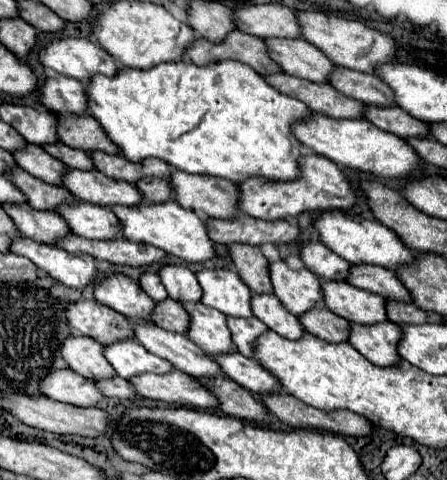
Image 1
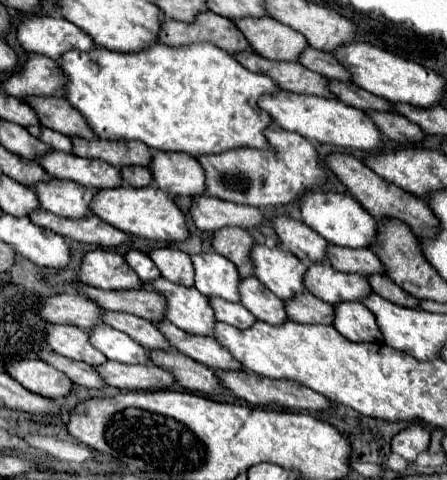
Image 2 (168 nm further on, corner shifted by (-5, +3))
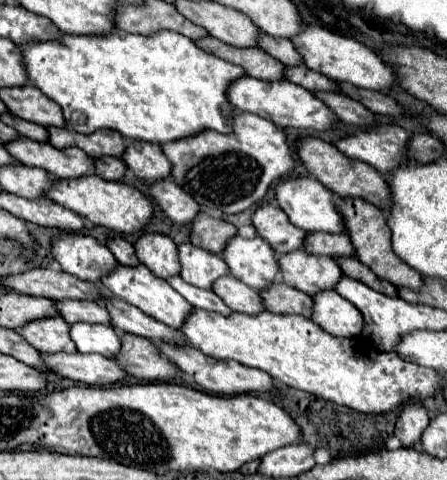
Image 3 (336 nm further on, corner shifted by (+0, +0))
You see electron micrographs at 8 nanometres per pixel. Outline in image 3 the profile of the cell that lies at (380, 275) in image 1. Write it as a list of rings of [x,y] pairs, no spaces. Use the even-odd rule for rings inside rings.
[[[307,233],[303,249],[311,255],[325,255],[331,259],[353,257],[355,249],[347,235],[323,235],[323,233]]]

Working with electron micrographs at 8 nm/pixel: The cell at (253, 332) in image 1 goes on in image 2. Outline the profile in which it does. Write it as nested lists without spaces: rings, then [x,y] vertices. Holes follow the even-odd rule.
[[[218,296],[208,298],[210,306],[214,310],[216,320],[222,320],[226,324],[232,324],[236,328],[250,328],[252,322],[256,320],[242,304],[238,302],[228,302],[228,300],[220,300]]]

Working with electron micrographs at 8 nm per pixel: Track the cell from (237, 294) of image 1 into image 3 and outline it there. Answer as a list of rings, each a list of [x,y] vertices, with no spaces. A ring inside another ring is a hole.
[[[191,243],[179,245],[179,261],[183,267],[181,277],[187,283],[207,291],[213,291],[213,283],[219,277],[229,275],[229,267],[219,255],[203,251]]]

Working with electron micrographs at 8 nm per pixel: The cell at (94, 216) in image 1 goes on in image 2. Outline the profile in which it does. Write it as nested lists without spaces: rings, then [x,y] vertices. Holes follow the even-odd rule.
[[[48,180],[48,184],[36,184],[34,188],[36,196],[38,196],[38,202],[44,210],[52,212],[52,214],[58,214],[58,216],[64,216],[64,218],[84,218],[90,214],[90,200],[94,196],[94,190],[92,188],[86,188],[82,184],[76,184],[72,180]]]

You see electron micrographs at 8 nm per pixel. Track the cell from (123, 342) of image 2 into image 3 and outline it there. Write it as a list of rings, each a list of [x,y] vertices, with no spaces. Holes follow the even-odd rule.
[[[73,323],[71,325],[71,339],[75,341],[81,353],[99,353],[103,357],[113,359],[119,349],[121,341],[115,329],[91,323]]]

